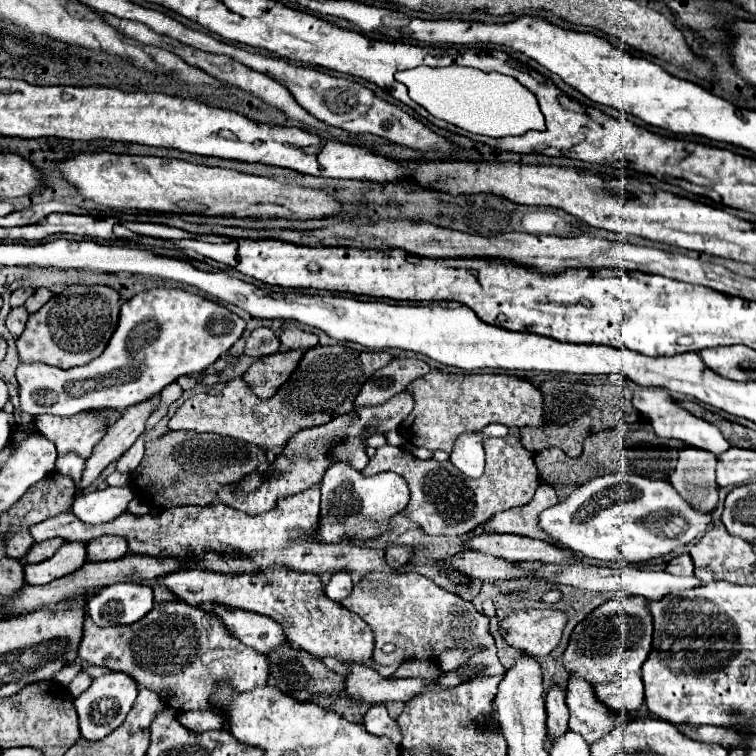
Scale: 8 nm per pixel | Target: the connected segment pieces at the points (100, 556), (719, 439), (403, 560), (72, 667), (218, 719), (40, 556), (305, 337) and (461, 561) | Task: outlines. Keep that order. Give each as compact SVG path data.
M100 536L86 544L88 560L90 562L104 562L104 560L118 560L128 554L126 538L122 536Z
M646 386L641 387L643 389L640 392L634 392L632 404L654 426L654 432L658 436L678 438L678 440L684 440L690 446L696 446L696 448L702 448L702 450L708 450L708 452L724 452L726 448L730 448L728 440L722 436L722 432L716 426L708 424L702 418L692 416L688 410L684 410L682 406L678 406L676 400L666 390L644 390Z
M396 546L396 548L388 550L386 560L390 560L390 564L408 564L410 554L412 554L412 548L408 548L408 546Z
M78 662L68 664L66 668L62 668L60 672L56 672L56 674L54 674L54 680L56 680L56 682L60 682L62 686L68 686L68 684L72 682L72 678L74 678L80 670L82 670L82 664L78 664Z
M212 710L202 712L180 712L178 722L192 730L192 732L208 732L208 730L222 730L226 726L224 718Z
M52 538L52 540L44 540L34 544L34 548L30 548L30 552L26 554L26 562L34 564L34 562L44 562L46 558L54 556L54 552L64 544L64 540L60 538Z
M286 328L280 334L280 342L288 350L308 350L318 346L318 338L312 332L306 332L302 328Z
M464 550L450 558L448 562L438 562L442 568L456 568L460 572L466 572L478 580L486 578L502 578L502 580L512 580L512 578L526 578L528 570L524 566L518 566L518 562L508 562L496 556L488 556L482 552L472 552Z

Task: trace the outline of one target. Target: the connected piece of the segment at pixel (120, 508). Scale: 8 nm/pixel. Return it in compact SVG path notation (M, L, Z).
M108 486L104 490L80 494L72 504L72 512L88 524L102 524L124 514L132 498L134 494L128 490L128 487Z

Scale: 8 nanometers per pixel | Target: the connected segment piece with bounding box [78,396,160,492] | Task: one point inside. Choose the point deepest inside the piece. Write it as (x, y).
(120, 436)

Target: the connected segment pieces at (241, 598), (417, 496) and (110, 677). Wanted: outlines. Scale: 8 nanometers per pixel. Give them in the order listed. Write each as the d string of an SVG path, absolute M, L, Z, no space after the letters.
M200 568L180 570L164 578L148 580L144 584L166 584L178 598L190 606L206 602L222 602L256 614L264 614L278 624L282 624L290 644L310 652L316 658L340 656L344 660L364 662L372 656L374 634L370 626L352 612L346 612L340 604L332 602L322 592L320 576L310 572L290 572L290 568L266 568L266 572L242 574L242 576L222 576L218 572L206 572Z
M512 434L504 438L486 438L486 468L478 480L472 480L458 472L452 462L436 462L436 460L420 460L412 454L404 454L396 446L382 446L370 458L364 476L372 476L378 472L396 472L410 486L410 502L406 506L406 514L410 520L418 522L426 534L446 534L446 536L462 536L472 532L476 526L486 522L496 512L510 510L514 506L524 506L532 500L536 488L540 486L538 470L534 464L534 454L528 452L520 440Z
M114 672L114 674L106 674L106 676L96 678L84 694L74 698L74 706L78 710L80 734L86 740L102 740L108 734L112 734L124 722L126 714L130 712L130 708L136 700L136 694L138 694L136 682L132 680L132 676L128 676L124 672Z

